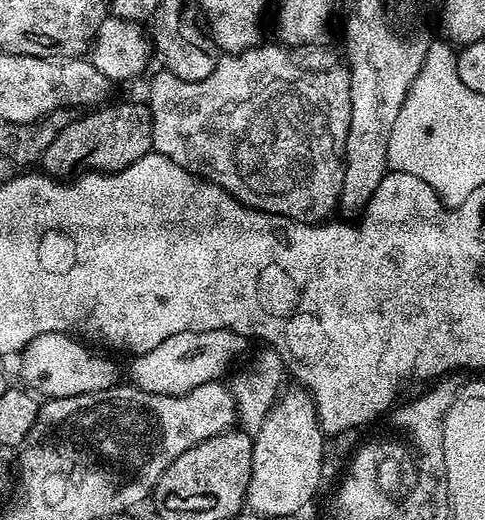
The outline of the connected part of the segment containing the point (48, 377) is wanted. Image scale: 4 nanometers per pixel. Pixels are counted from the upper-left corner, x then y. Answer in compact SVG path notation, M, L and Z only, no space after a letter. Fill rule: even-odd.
M54 331L43 333L20 352L21 375L30 383L28 386L34 392L42 391L42 396L50 399L105 391L108 387L118 386L119 379L116 365L100 353L105 354L86 345L80 338Z

